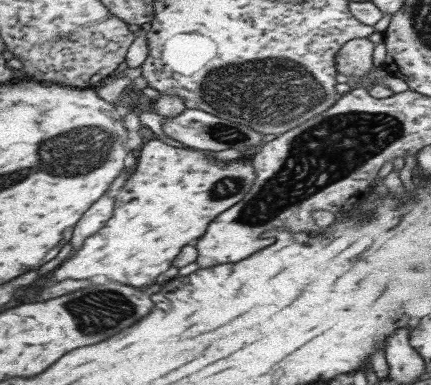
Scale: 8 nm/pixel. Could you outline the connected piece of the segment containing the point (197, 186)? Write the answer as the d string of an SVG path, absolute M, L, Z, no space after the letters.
M160 139L140 145L132 160L133 171L115 195L116 208L110 220L94 236L88 236L72 258L58 266L58 272L52 270L48 280L86 280L100 274L136 288L153 283L158 274L168 270L180 249L198 240L208 222L236 204L253 183L250 159L215 161L207 153L172 147Z

